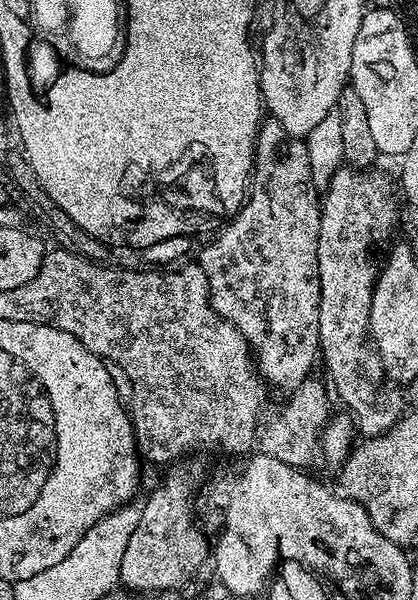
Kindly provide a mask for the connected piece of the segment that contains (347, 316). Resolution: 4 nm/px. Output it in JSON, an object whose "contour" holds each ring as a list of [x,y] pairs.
{"contour":[[[341,166],[337,169],[336,173],[334,173],[333,177],[330,178],[330,182],[327,186],[327,188],[323,189],[322,192],[322,199],[320,201],[320,233],[318,234],[318,278],[320,279],[320,305],[318,306],[318,330],[320,331],[320,356],[322,357],[322,364],[325,364],[326,367],[328,367],[328,376],[327,379],[330,381],[331,384],[331,380],[332,379],[332,384],[331,387],[334,389],[335,392],[335,388],[336,387],[336,392],[338,395],[340,395],[340,400],[342,403],[345,404],[346,407],[346,412],[347,415],[352,417],[352,422],[355,428],[355,431],[357,433],[361,432],[361,437],[364,438],[371,438],[373,436],[380,436],[381,434],[383,434],[383,432],[388,432],[390,431],[390,429],[392,429],[393,426],[395,426],[397,424],[397,422],[399,422],[401,415],[402,415],[402,409],[400,409],[400,404],[401,404],[401,408],[402,408],[402,396],[400,393],[400,396],[397,391],[397,389],[395,387],[390,386],[389,381],[386,379],[385,375],[384,375],[384,367],[382,366],[381,362],[380,362],[380,356],[378,355],[378,353],[376,353],[375,347],[373,347],[373,345],[370,343],[370,333],[368,330],[368,323],[370,322],[370,306],[372,305],[372,289],[375,288],[376,286],[376,278],[378,275],[378,268],[377,265],[372,265],[372,256],[370,253],[368,253],[368,251],[371,250],[372,248],[372,243],[375,242],[376,239],[379,238],[380,235],[383,234],[384,231],[387,230],[388,227],[391,226],[392,224],[392,219],[395,218],[396,216],[396,200],[394,197],[392,197],[392,188],[393,188],[393,192],[394,192],[394,184],[392,181],[392,184],[390,181],[387,180],[386,177],[383,176],[382,173],[380,172],[376,172],[377,170],[365,170],[362,168],[353,168],[351,166]]]}

